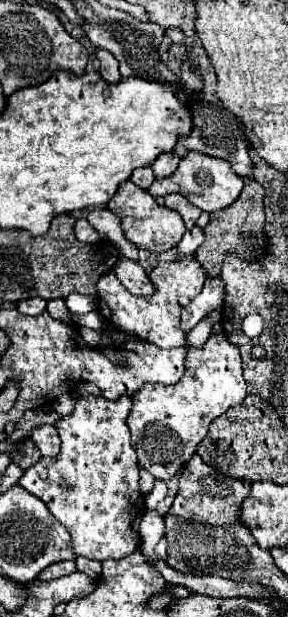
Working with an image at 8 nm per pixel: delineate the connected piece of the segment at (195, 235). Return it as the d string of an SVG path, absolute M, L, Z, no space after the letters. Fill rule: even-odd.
M194 226L192 230L188 230L188 232L182 236L182 240L178 242L176 250L178 250L180 256L188 256L188 254L194 254L196 248L198 248L202 242L204 242L204 234L202 234L202 230L200 230L198 226Z

